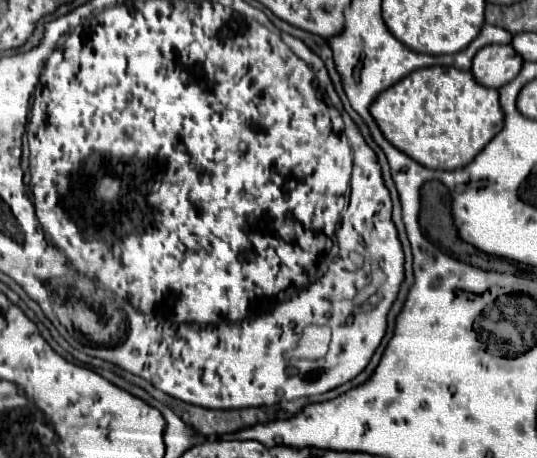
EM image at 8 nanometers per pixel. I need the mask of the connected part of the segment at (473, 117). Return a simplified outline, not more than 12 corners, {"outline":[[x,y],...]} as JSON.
{"outline":[[453,66],[411,72],[371,108],[435,170],[503,128],[499,92]]}

